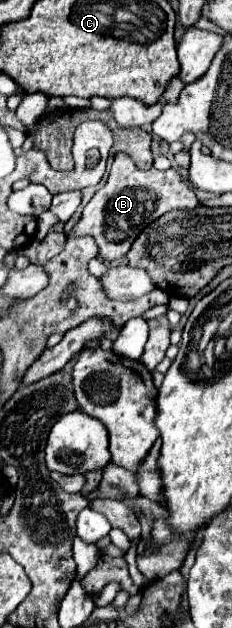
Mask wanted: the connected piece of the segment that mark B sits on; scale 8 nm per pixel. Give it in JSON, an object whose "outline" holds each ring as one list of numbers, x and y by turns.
{"outline":[[117,153,107,183,85,205,81,219,69,233,69,239,89,235,97,241,99,257,105,261,115,261,115,259,125,257,125,253,129,251,135,237,151,221,155,221,157,217,167,213,169,209,179,209,179,207,193,209,197,203,199,201,197,201,193,189,175,169,141,171,135,167,135,163,131,161,129,155]]}

